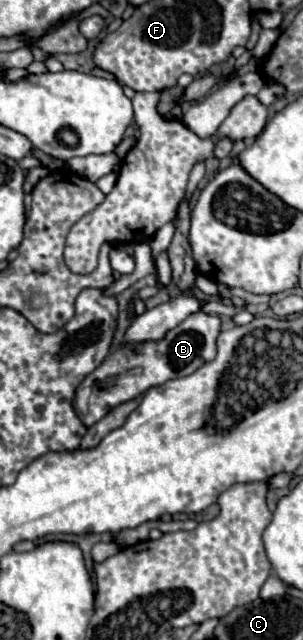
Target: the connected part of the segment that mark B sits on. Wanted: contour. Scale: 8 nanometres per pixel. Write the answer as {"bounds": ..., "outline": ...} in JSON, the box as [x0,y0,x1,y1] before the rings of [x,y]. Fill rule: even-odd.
{"bounds":[76,312,220,426],"outline":[[[198,312],[188,316],[176,328],[168,330],[160,340],[146,340],[140,344],[126,342],[122,346],[112,348],[112,352],[102,360],[102,364],[94,372],[90,372],[76,388],[76,414],[86,426],[92,426],[102,420],[112,408],[142,396],[148,388],[196,372],[200,366],[204,366],[216,356],[216,338],[220,334],[220,328],[220,316]],[[136,370],[140,372],[136,374]]]}

